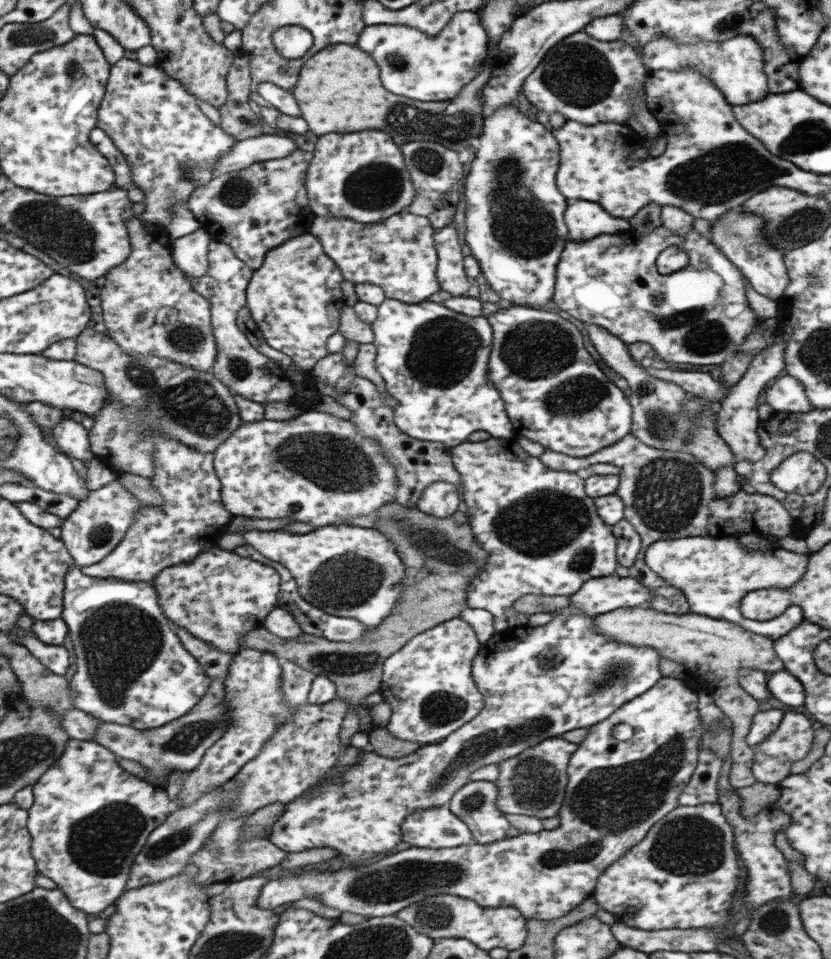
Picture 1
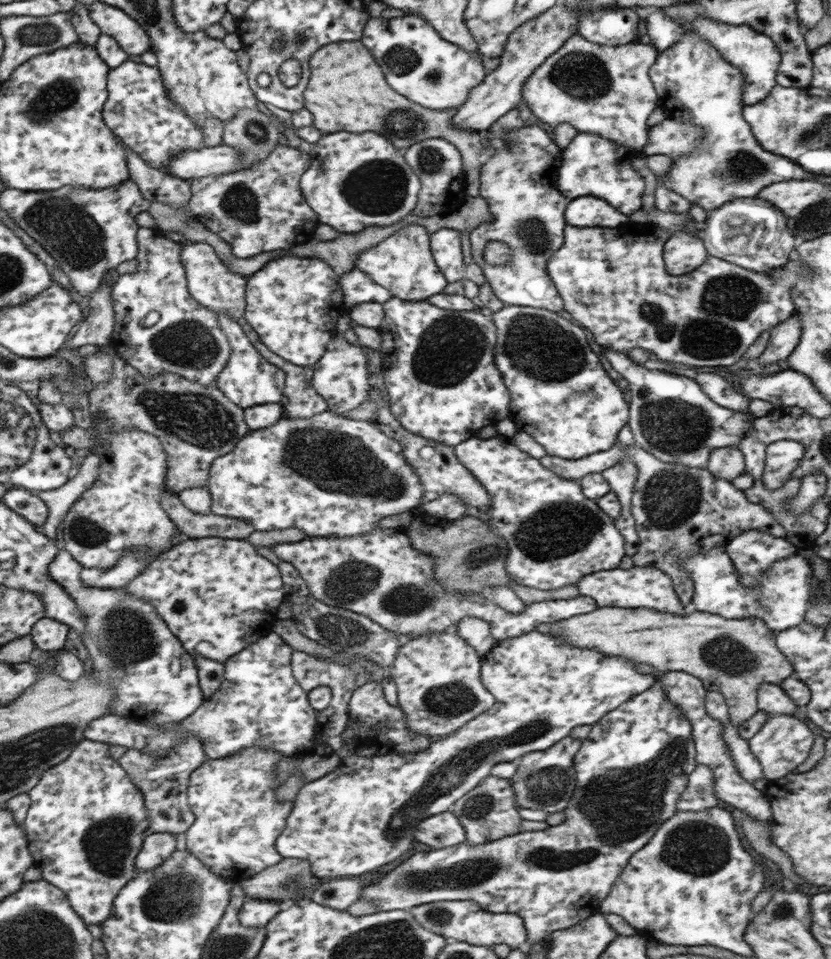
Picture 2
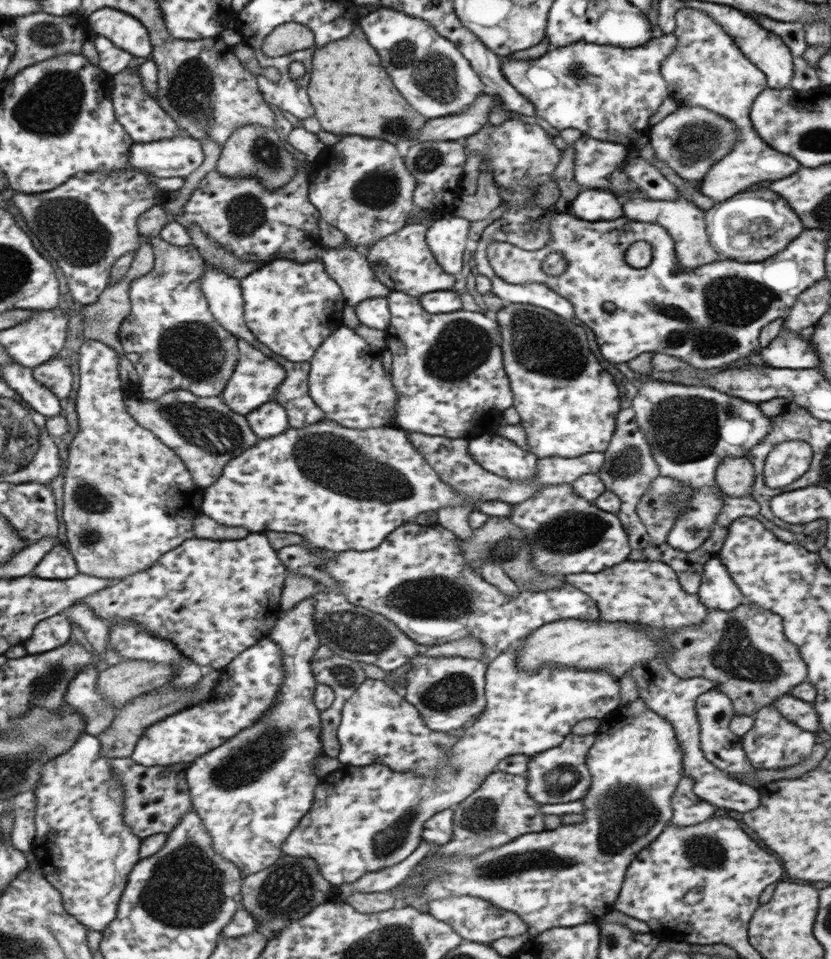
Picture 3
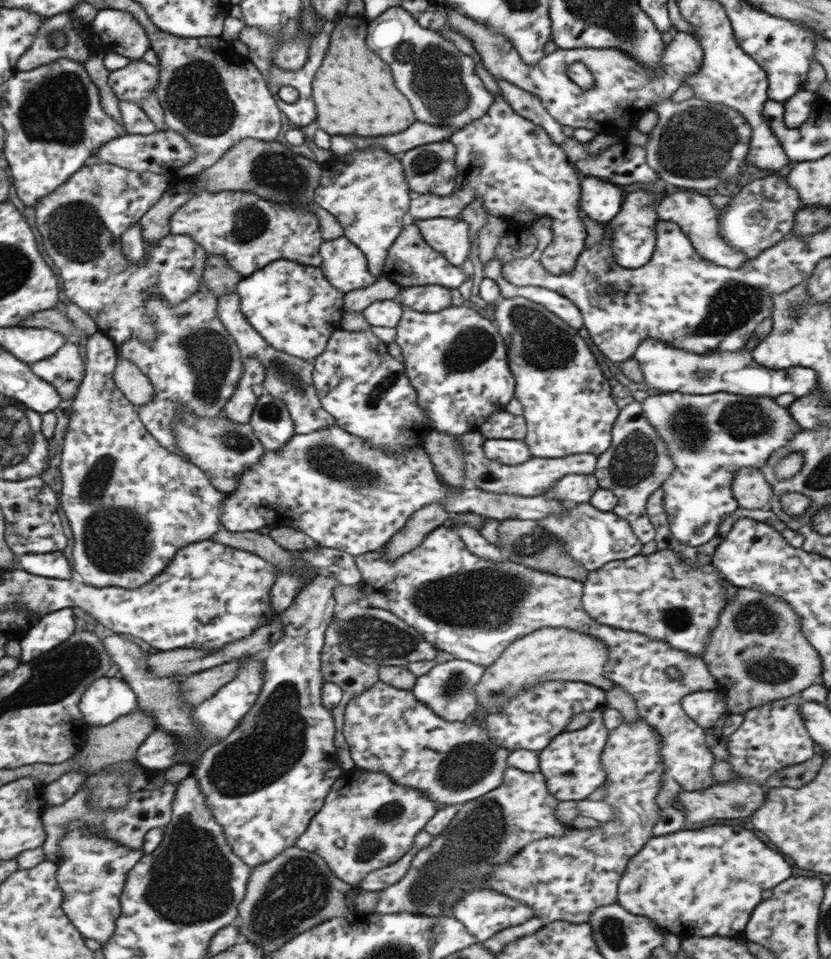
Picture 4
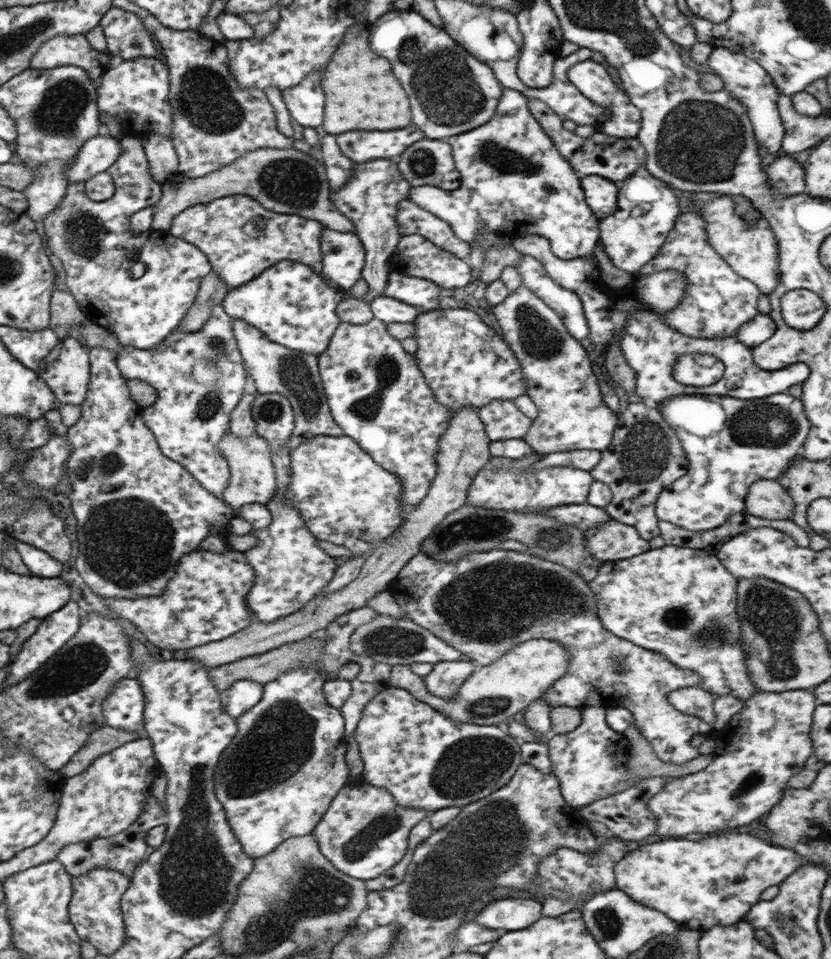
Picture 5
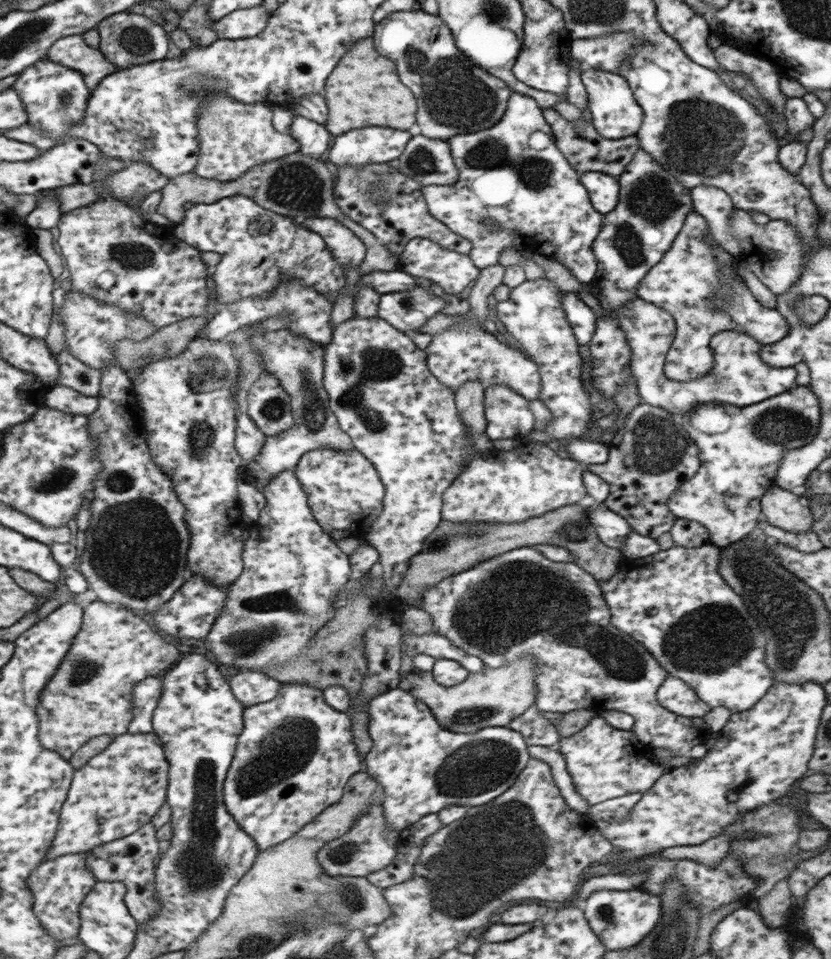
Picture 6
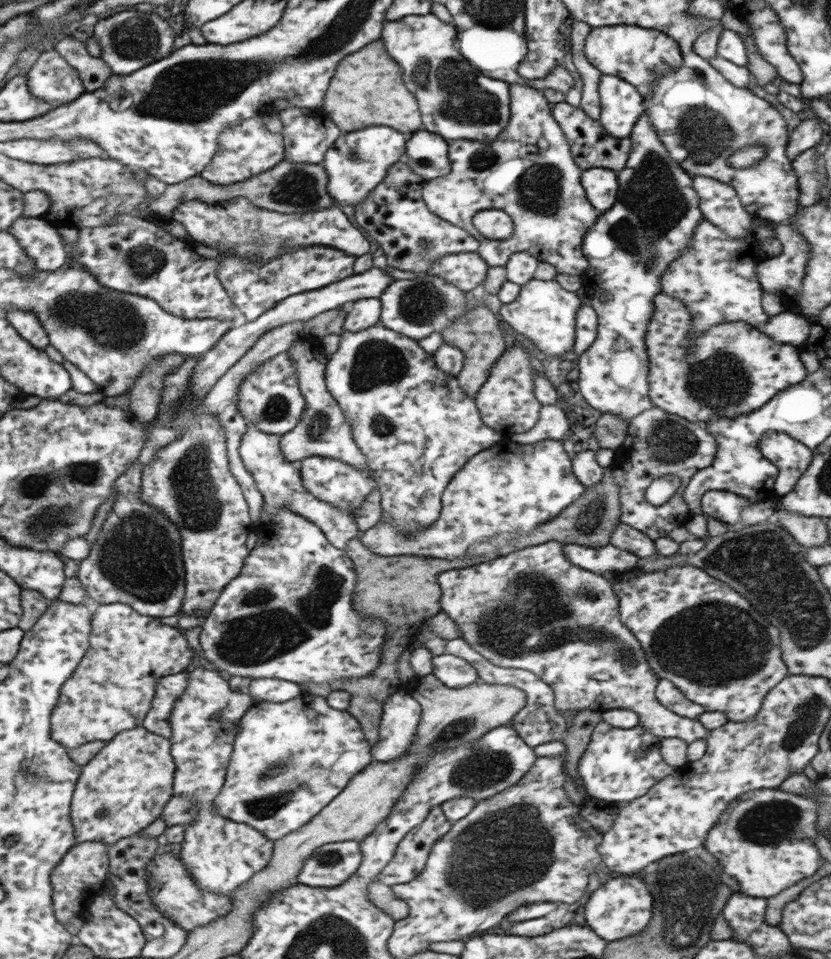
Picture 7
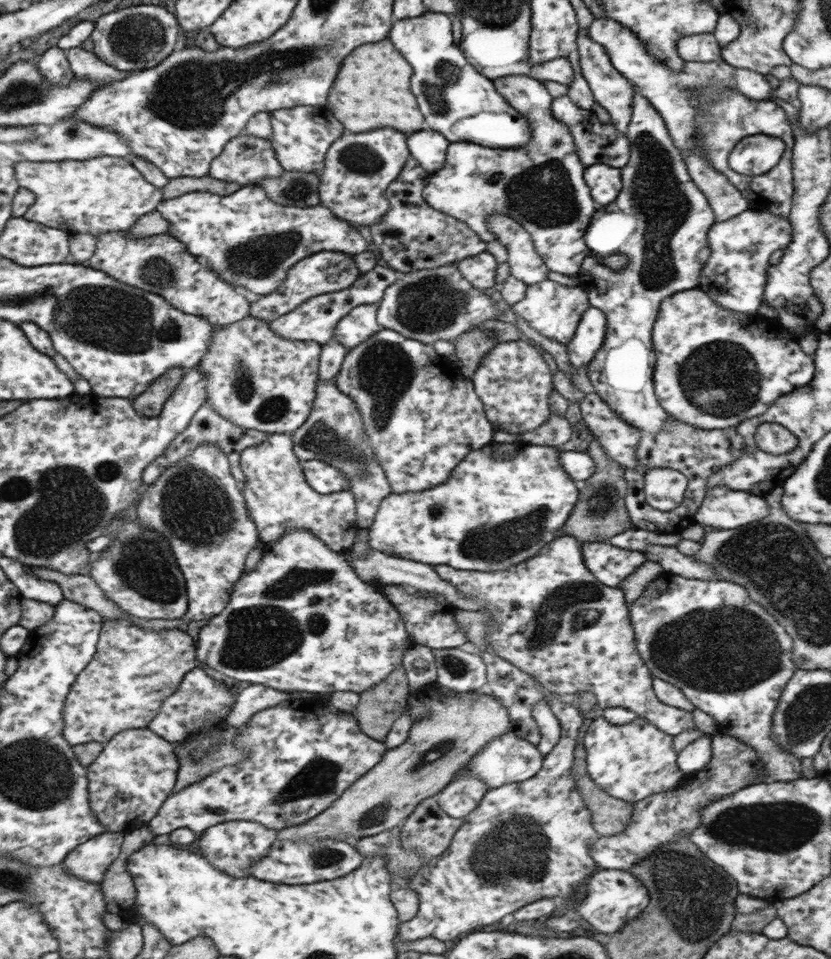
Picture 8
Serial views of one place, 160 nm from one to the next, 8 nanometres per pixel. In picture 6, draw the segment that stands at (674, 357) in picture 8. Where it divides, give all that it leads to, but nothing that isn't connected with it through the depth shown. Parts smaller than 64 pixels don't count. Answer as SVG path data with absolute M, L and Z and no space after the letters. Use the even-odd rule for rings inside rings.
M635 298L616 310L616 319L630 348L629 370L639 401L662 408L674 417L689 414L691 410L706 403L746 407L796 386L793 366L775 368L765 364L759 353L762 345L736 330L724 330L710 337L707 351L714 358L714 363L707 374L687 382L669 380L663 368L664 356L676 331L673 317L657 308L657 305Z

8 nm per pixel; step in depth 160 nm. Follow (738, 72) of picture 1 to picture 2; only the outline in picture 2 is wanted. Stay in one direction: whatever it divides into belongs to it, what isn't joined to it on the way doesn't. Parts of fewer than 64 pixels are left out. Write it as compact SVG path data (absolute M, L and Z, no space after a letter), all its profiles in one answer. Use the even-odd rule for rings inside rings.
M661 7L649 10L645 27L650 44L658 53L677 43L681 39L682 32L685 32L682 23L673 21L661 13ZM695 17L686 26L703 41L709 41L709 45L720 53L720 57L741 71L743 75L741 102L751 105L763 100L769 91L776 85L777 66L779 66L780 52L767 36L754 32L746 25L733 26L729 24L711 21L705 17Z

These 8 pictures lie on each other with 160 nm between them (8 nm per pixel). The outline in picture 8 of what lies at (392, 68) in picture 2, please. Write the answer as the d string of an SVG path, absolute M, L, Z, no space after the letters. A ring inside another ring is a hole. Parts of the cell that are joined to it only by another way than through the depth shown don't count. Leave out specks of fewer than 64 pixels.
M427 11L417 17L393 20L387 39L413 70L409 86L429 130L439 132L451 143L473 142L495 150L521 150L529 144L533 135L529 133L528 122L505 102L491 81L467 63L453 43L447 16Z

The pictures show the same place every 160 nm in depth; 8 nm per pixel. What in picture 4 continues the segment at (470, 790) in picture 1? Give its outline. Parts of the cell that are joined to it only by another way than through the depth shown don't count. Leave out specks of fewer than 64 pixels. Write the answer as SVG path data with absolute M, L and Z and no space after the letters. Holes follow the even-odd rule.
M507 767L501 782L492 791L460 805L441 834L415 854L408 871L395 884L380 891L371 914L410 912L428 917L444 916L441 900L443 894L451 890L451 882L469 882L471 878L479 880L479 876L488 876L493 866L511 859L528 842L560 837L573 829L553 817L558 800L549 794L545 779L539 772ZM437 880L441 880L441 884Z

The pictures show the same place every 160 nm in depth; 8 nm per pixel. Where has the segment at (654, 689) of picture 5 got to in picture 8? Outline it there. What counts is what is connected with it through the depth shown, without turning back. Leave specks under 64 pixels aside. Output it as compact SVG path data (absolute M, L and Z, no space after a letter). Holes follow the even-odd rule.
M561 534L554 540L551 540L551 542L549 542L541 552L537 552L535 556L508 566L503 570L491 572L457 570L444 564L433 565L431 567L436 572L438 578L453 584L456 590L458 590L458 594L474 596L474 598L478 598L484 602L484 605L479 607L477 612L487 613L487 615L491 617L489 624L487 624L485 640L487 644L490 644L492 653L511 663L513 666L516 666L520 671L534 676L536 682L539 683L544 690L554 692L562 698L571 698L573 700L578 696L578 692L591 692L591 694L595 696L595 702L599 708L626 708L634 712L639 718L647 720L648 723L655 726L657 730L669 734L669 736L677 736L677 734L684 730L691 730L695 726L690 712L667 706L654 695L652 676L649 674L649 669L643 664L643 660L641 660L635 648L634 632L628 618L628 605L625 602L623 591L617 587L611 588L601 584L601 582L588 571L588 568L584 565L583 557L581 557L581 545L582 544L579 543L579 541L575 541L572 536Z

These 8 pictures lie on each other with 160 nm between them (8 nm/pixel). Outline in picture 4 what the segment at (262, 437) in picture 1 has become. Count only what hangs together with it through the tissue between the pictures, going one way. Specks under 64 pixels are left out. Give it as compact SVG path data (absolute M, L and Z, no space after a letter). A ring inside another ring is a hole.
M329 425L325 428L320 428L319 430L309 432L309 434L295 434L287 440L282 447L279 447L276 451L261 451L260 458L257 462L248 468L248 470L241 471L238 476L237 488L235 492L229 492L225 496L225 502L221 503L221 516L219 516L219 522L225 530L231 532L251 532L258 530L258 528L263 527L263 525L269 525L271 528L275 527L289 527L294 530L300 530L304 532L317 543L319 547L331 548L337 551L345 552L351 557L355 558L360 555L365 555L365 552L378 551L383 548L383 545L389 541L389 539L399 530L403 528L405 522L413 515L413 512L423 509L427 504L437 503L441 504L441 507L451 515L461 514L461 513L472 513L473 515L479 515L483 518L494 519L496 521L515 519L515 520L529 520L537 521L545 516L553 516L553 514L565 514L567 512L567 503L561 503L555 499L553 500L543 500L542 496L537 497L525 497L525 496L514 496L514 495L503 495L494 494L489 492L481 491L480 489L471 487L468 485L467 488L463 490L449 490L445 488L445 484L439 480L440 476L433 470L433 465L429 460L428 454L425 452L424 447L413 447L405 449L402 453L397 453L396 455L390 455L387 451L383 449L378 449L377 447L370 447L366 440L359 439L358 436L350 435L345 432L342 428L337 425Z

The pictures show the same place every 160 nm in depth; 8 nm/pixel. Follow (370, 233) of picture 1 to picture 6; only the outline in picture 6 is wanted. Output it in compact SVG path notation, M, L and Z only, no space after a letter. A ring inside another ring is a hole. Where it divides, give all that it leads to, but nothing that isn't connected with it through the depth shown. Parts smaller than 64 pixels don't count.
M416 238L408 240L397 256L397 269L406 272L411 277L421 277L440 286L444 293L461 294L461 291L477 279L480 269L475 268L467 254L441 248L429 239Z

